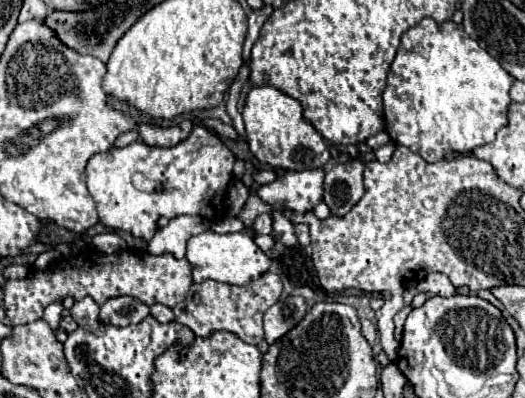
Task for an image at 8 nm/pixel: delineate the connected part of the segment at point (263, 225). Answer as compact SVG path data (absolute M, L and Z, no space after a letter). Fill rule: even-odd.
M268 212L262 214L262 216L258 216L258 218L254 220L252 228L254 228L254 232L258 232L258 236L260 236L260 234L272 234L272 216L270 216Z

